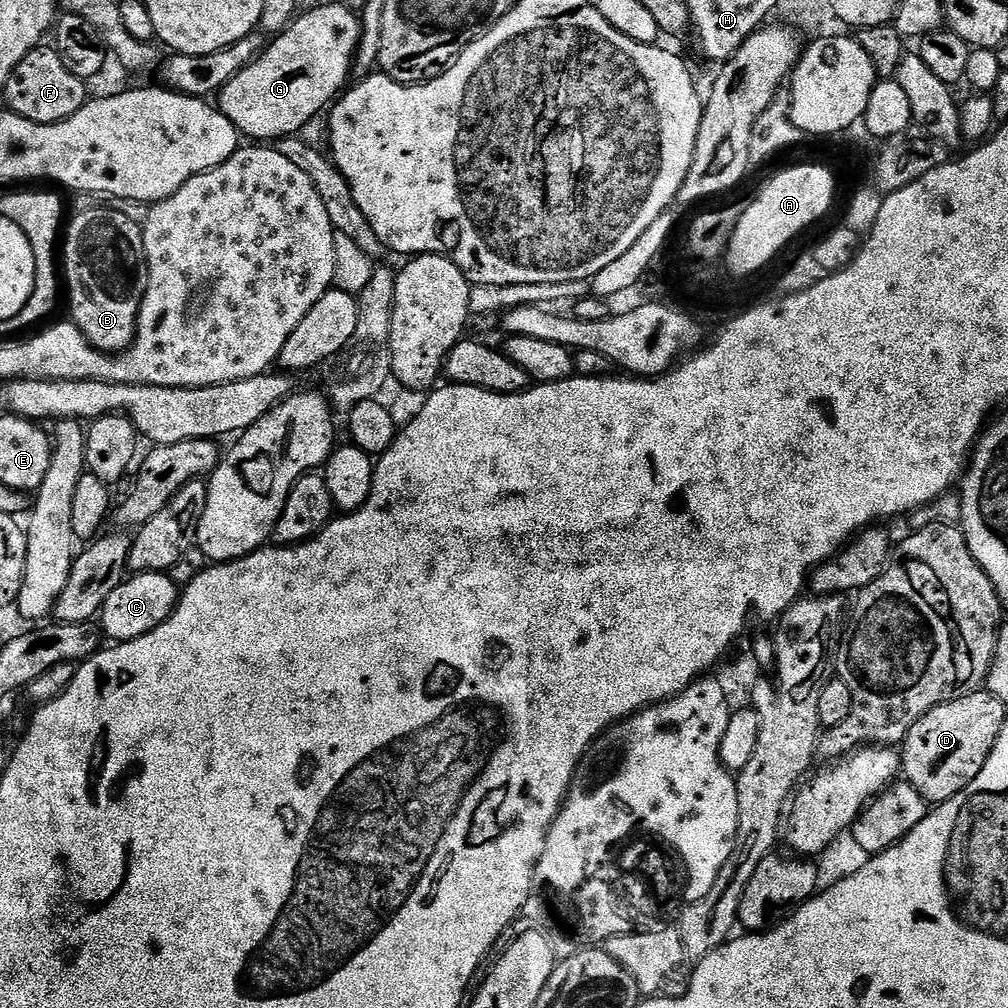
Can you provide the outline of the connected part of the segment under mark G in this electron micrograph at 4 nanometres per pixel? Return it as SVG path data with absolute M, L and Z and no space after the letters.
M347 3L324 4L321 8L310 9L309 12L303 13L303 11L301 11L299 15L292 20L291 24L265 47L264 51L257 56L256 60L250 62L250 66L246 66L237 76L230 78L230 82L226 82L226 86L218 93L218 107L220 112L226 114L226 118L230 118L230 122L234 122L234 126L240 132L241 137L248 139L249 136L249 138L252 139L249 141L252 142L275 142L277 140L283 140L285 136L294 136L303 133L303 128L306 127L324 107L325 111L325 109L345 91L346 85L349 83L348 75L351 77L354 72L354 57L359 41L360 17L353 9L348 7Z

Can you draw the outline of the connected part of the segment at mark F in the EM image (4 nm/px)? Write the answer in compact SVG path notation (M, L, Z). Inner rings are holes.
M39 46L22 58L22 62L10 74L10 82L2 89L7 111L39 124L53 124L78 114L90 99L89 85L78 74L66 70L66 62L57 54L55 47Z

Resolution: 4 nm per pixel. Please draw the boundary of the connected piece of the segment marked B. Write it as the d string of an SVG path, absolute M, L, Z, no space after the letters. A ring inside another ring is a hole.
M91 206L76 217L71 217L62 240L62 276L66 281L66 296L72 307L71 323L79 328L100 352L124 352L136 337L136 315L148 289L148 259L144 253L144 234L141 225L130 222L118 210Z

